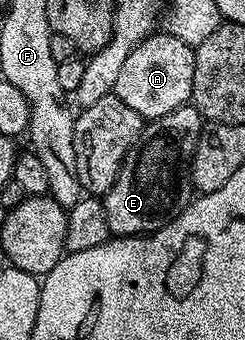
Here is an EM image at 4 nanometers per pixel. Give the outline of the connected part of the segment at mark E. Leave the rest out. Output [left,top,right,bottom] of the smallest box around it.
[103,104,203,238]

